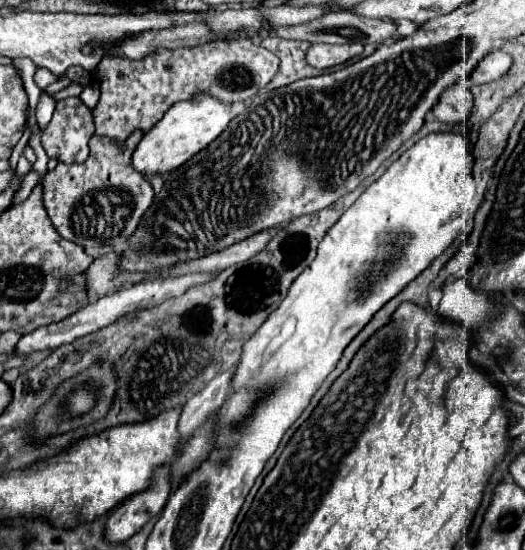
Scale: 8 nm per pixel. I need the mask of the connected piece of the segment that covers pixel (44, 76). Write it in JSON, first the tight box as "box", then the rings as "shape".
{"box":[35,68,57,90],"shape":[[[37,68],[37,72],[35,72],[35,82],[37,82],[37,86],[41,88],[41,90],[45,90],[51,82],[55,82],[57,80],[57,76],[55,74],[51,74],[49,70],[43,70],[43,68]]]}

